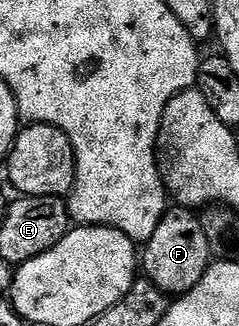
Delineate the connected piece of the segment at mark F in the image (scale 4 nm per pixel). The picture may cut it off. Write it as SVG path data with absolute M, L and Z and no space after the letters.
M193 210L166 211L159 222L155 234L151 234L149 243L143 248L143 272L152 284L160 286L167 294L184 294L190 287L199 283L207 267L207 249L205 235L198 213Z

